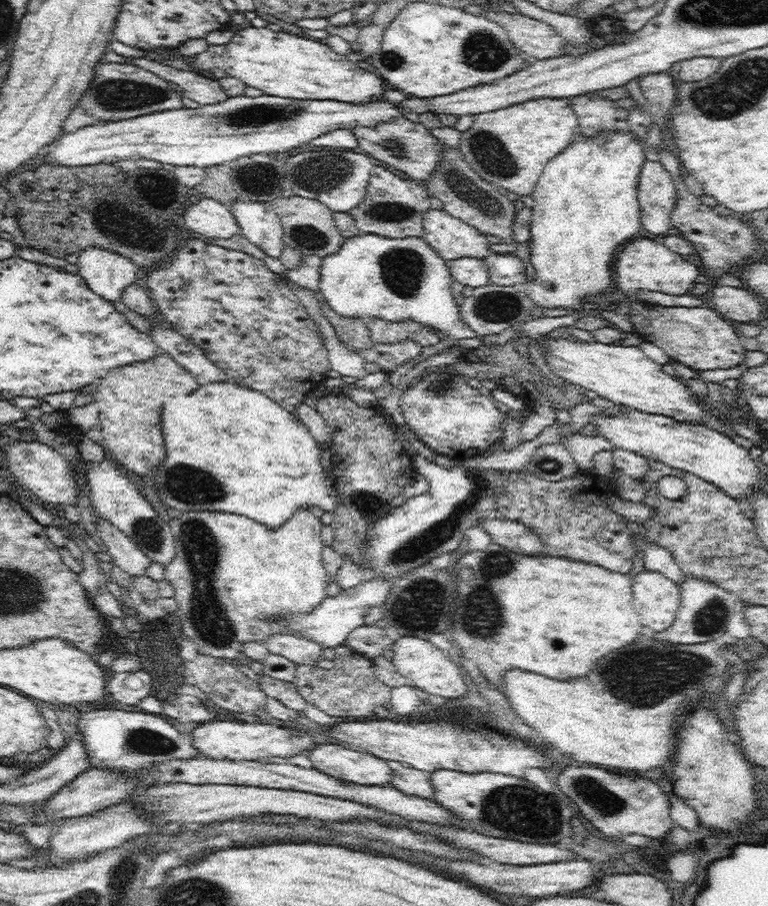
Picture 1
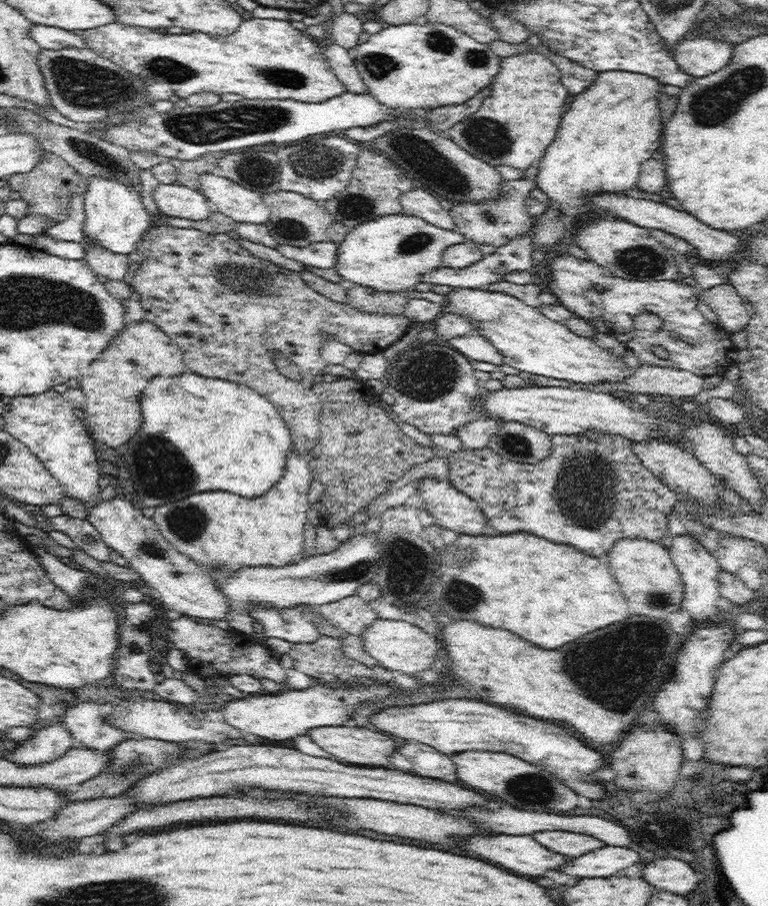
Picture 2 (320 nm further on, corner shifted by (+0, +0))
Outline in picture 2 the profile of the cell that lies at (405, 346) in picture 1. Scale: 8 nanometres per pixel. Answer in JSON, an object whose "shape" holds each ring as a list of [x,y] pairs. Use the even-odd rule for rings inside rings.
{"shape":[[[161,225],[157,227],[151,227],[148,229],[142,237],[142,240],[138,242],[134,251],[142,252],[146,258],[137,264],[137,270],[134,274],[133,281],[131,282],[134,292],[139,294],[139,303],[145,313],[145,319],[152,321],[158,325],[171,339],[180,347],[180,353],[184,359],[183,372],[196,373],[208,378],[220,378],[226,379],[232,382],[245,384],[252,388],[252,390],[258,392],[258,394],[274,404],[277,411],[281,414],[282,420],[287,424],[289,433],[291,434],[292,450],[298,451],[300,455],[306,457],[306,454],[311,453],[311,450],[317,445],[319,439],[319,426],[322,414],[322,405],[317,397],[317,394],[311,389],[312,378],[314,375],[319,374],[325,365],[322,355],[320,354],[321,342],[324,337],[334,337],[342,341],[342,344],[346,344],[352,348],[356,353],[365,354],[378,354],[383,353],[384,349],[390,346],[393,342],[400,339],[406,332],[410,331],[414,327],[414,322],[405,315],[405,313],[382,314],[382,313],[368,313],[366,311],[360,311],[353,306],[350,306],[347,302],[341,303],[326,297],[318,293],[318,291],[312,290],[306,284],[306,281],[301,278],[301,274],[298,272],[292,272],[292,270],[286,270],[286,268],[280,268],[271,261],[258,258],[258,256],[252,255],[247,249],[244,249],[238,239],[228,236],[226,233],[210,234],[206,231],[198,229],[181,229],[174,228],[170,225]],[[273,351],[279,351],[285,357],[290,358],[298,368],[300,368],[302,379],[295,381],[282,375],[276,365],[274,365],[274,353]]]}

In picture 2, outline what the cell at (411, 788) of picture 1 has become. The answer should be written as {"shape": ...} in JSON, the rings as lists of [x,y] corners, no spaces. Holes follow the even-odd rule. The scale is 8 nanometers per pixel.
{"shape":[[[407,741],[397,752],[410,759],[411,770],[418,776],[432,777],[450,783],[460,783],[456,776],[456,765],[451,755],[444,754],[433,746],[418,741]]]}

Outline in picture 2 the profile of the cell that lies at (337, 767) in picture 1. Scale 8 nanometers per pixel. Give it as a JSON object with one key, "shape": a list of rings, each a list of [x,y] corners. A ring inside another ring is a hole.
{"shape":[[[345,725],[321,726],[309,730],[309,736],[327,753],[333,754],[338,761],[352,765],[366,765],[367,767],[386,767],[390,763],[392,754],[396,751],[395,738],[390,733],[370,730],[366,727]]]}

